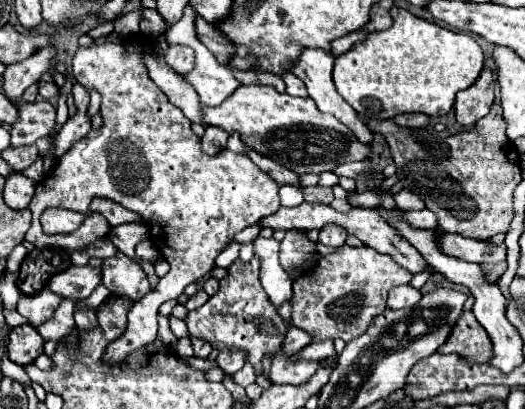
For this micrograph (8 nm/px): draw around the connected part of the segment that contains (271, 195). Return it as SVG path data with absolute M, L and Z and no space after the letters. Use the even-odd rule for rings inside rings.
M141 33L119 43L77 49L73 77L85 89L99 91L103 99L103 127L89 131L65 157L57 159L55 169L39 181L29 203L33 223L25 239L39 249L59 247L77 251L109 235L109 223L103 221L103 215L89 209L93 197L109 197L143 217L151 231L151 241L171 265L157 287L133 305L125 333L111 341L103 353L105 363L119 363L125 355L155 341L159 305L177 299L189 283L209 273L215 267L217 255L239 231L273 215L281 207L277 195L279 183L249 161L249 157L226 148L213 157L203 153L201 139L191 131L191 121L179 107L169 103L167 95L147 75L143 57L149 51L153 51L153 41ZM49 207L71 209L83 213L85 219L71 233L47 235L39 219Z

